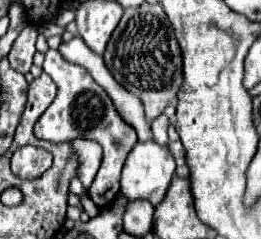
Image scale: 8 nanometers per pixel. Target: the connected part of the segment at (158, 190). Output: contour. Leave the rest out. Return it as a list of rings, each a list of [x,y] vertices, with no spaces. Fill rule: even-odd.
[[[155,139],[137,141],[123,167],[121,193],[129,201],[149,199],[157,205],[163,199],[173,173],[175,159],[165,145],[159,145]]]

